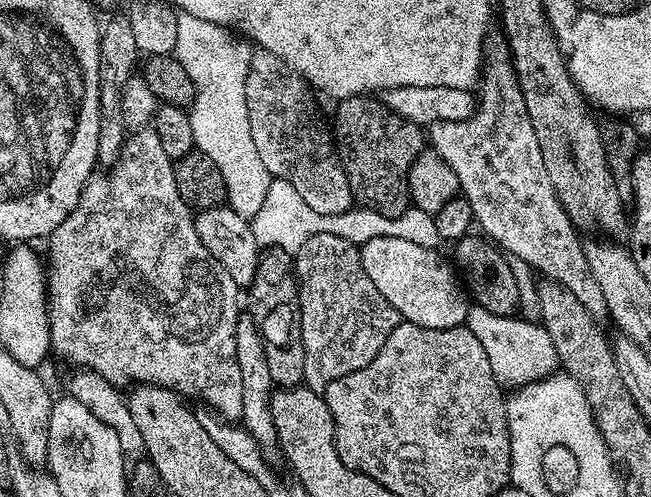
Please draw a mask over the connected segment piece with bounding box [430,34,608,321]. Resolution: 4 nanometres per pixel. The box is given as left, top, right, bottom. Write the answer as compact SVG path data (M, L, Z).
M503 35L494 36L486 44L486 63L482 68L484 97L479 97L478 110L462 121L433 124L430 128L431 151L437 152L448 163L450 170L458 174L463 199L470 202L475 223L483 235L498 242L509 257L517 256L522 263L542 272L540 274L543 277L566 286L566 290L570 290L570 294L574 294L574 298L578 298L578 302L582 302L582 306L590 310L594 319L603 321L608 316L606 300L597 279L591 273L584 253L585 245L580 242L581 233L558 202L554 186L550 186L550 174L546 174L546 166L542 162L538 134L534 134L534 126L526 114L522 90L516 85L516 73L509 63L508 41Z

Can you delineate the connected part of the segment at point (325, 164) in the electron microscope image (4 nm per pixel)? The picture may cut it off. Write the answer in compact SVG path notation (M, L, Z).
M263 50L253 51L250 58L250 70L246 74L246 114L250 118L250 138L254 138L254 146L258 150L258 158L262 158L262 166L266 166L269 177L285 179L298 190L302 196L303 201L311 207L311 209L318 211L322 215L338 215L344 211L350 210L354 207L354 197L352 194L352 187L344 173L344 167L340 164L340 158L336 155L336 145L334 143L333 133L324 125L324 120L320 117L320 112L316 109L317 93L313 91L307 80L304 79L301 73L296 72L289 64L282 58L278 58L273 52L265 52Z

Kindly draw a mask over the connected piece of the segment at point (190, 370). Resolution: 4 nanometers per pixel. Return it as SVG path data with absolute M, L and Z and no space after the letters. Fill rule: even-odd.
M151 127L141 128L133 131L127 137L120 151L120 157L111 169L109 176L100 176L94 174L86 182L86 186L82 190L82 194L78 198L76 208L70 210L68 217L53 230L51 236L47 237L48 256L46 252L46 260L52 265L46 268L46 283L48 286L48 325L50 326L50 342L52 343L51 351L56 352L68 364L77 364L75 367L80 370L97 372L102 374L102 378L106 378L106 382L110 382L114 386L127 386L138 384L159 384L162 388L170 388L173 392L179 392L185 397L201 396L205 400L207 407L215 412L217 416L228 422L239 421L242 417L242 377L238 370L238 358L234 346L234 326L238 326L238 318L242 315L242 288L241 285L234 282L234 278L230 278L230 274L226 274L226 266L222 266L222 262L218 262L218 258L214 258L214 254L210 254L210 250L206 250L206 246L202 246L202 238L198 238L198 230L194 219L193 209L189 208L188 203L182 198L182 194L178 194L178 186L174 182L174 162L166 154L166 150L162 150L162 142L158 139L158 134L152 131Z

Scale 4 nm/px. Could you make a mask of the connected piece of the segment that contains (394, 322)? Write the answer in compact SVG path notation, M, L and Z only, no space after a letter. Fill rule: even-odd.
M322 233L294 254L300 286L300 329L306 354L304 384L323 394L326 386L354 370L362 370L382 350L402 319L374 286L360 261L360 249L344 238Z

